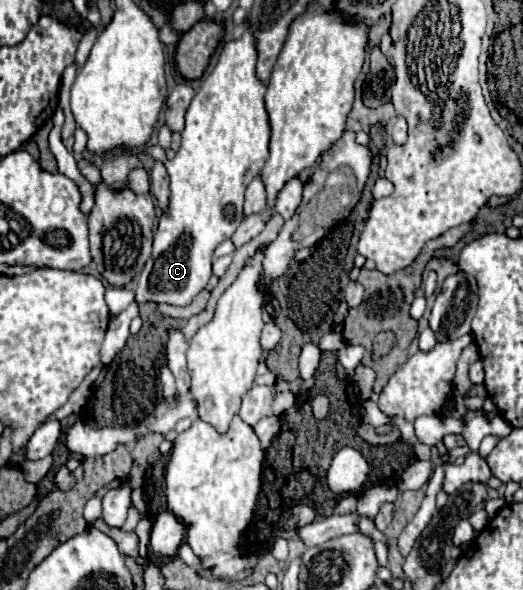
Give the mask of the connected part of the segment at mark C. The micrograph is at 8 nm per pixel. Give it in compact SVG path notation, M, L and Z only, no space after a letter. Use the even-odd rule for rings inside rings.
M247 24L239 40L233 40L223 46L215 70L209 74L201 90L191 100L191 106L185 114L185 130L181 132L183 136L181 148L173 160L165 162L171 178L169 208L163 210L159 218L159 226L155 230L153 240L153 254L147 260L135 288L135 300L139 304L143 304L143 300L161 300L173 306L189 306L191 300L207 286L213 274L211 262L215 248L223 240L231 238L241 220L245 218L243 214L245 190L253 180L253 176L261 172L265 160L269 158L269 138L271 138L269 116L265 112L263 102L265 84L255 76L255 62L257 62L255 40Z

